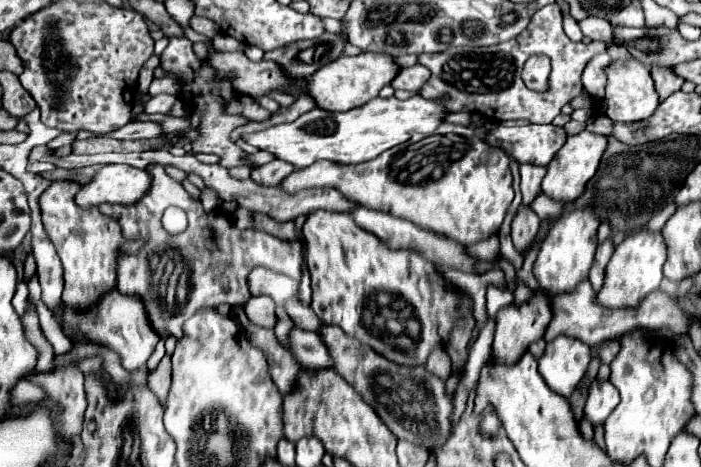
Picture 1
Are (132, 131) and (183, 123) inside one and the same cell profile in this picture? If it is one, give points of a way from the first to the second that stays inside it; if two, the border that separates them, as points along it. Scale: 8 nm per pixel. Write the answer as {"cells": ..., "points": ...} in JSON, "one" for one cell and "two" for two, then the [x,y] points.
{"cells":"two","points":[[136,121],[157,121],[157,123],[161,125],[163,133]]}

